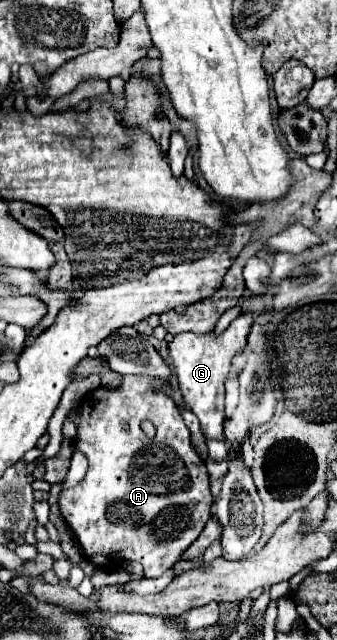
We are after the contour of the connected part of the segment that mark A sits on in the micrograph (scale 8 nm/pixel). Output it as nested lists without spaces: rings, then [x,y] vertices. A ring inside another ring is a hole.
[[[125,376],[119,388],[97,388],[89,392],[89,398],[81,404],[81,424],[77,428],[75,448],[79,448],[87,460],[87,476],[73,488],[59,494],[61,516],[79,540],[83,554],[97,566],[115,566],[123,560],[141,562],[147,578],[157,578],[169,570],[181,554],[195,542],[203,526],[211,518],[211,492],[209,474],[205,462],[195,452],[189,428],[175,402],[159,392],[151,390],[151,376]],[[141,420],[151,420],[157,428],[153,438],[147,438],[141,430]]]

